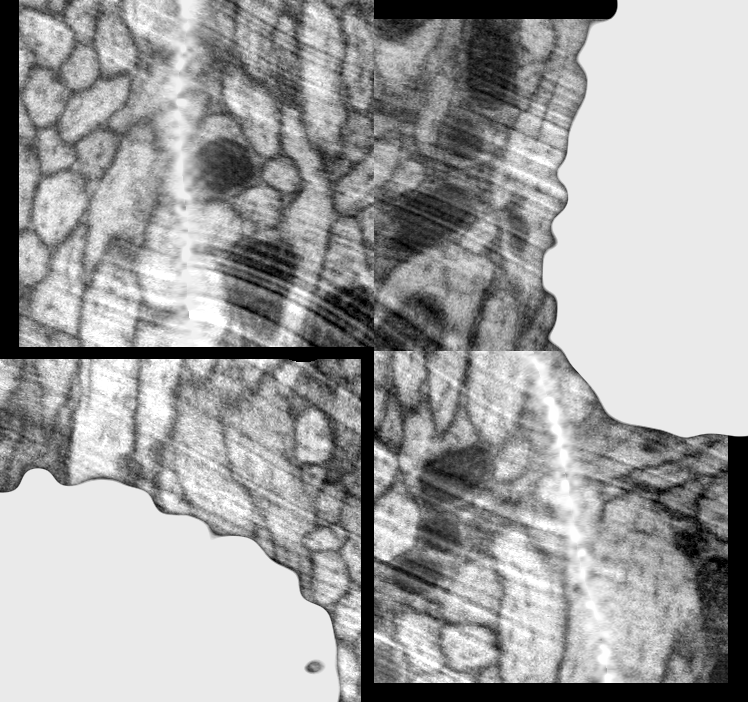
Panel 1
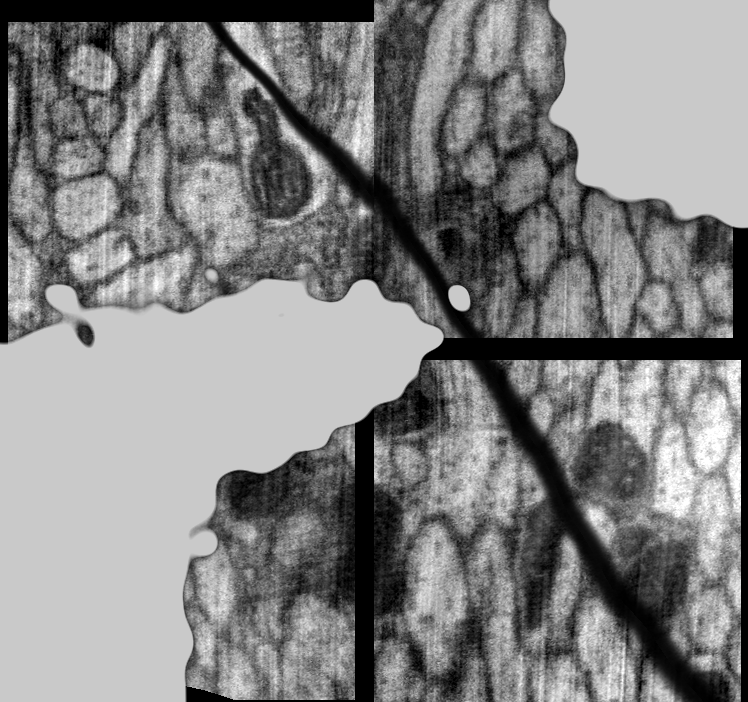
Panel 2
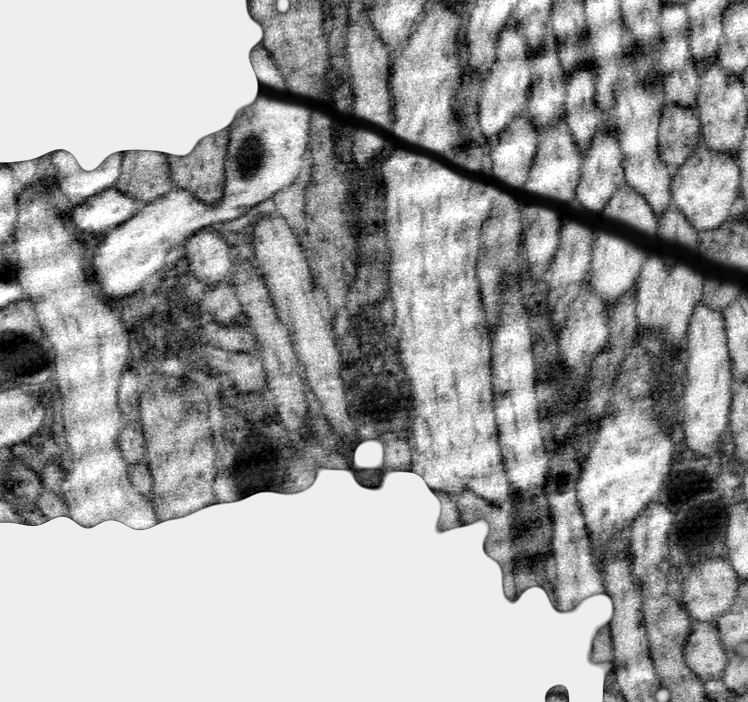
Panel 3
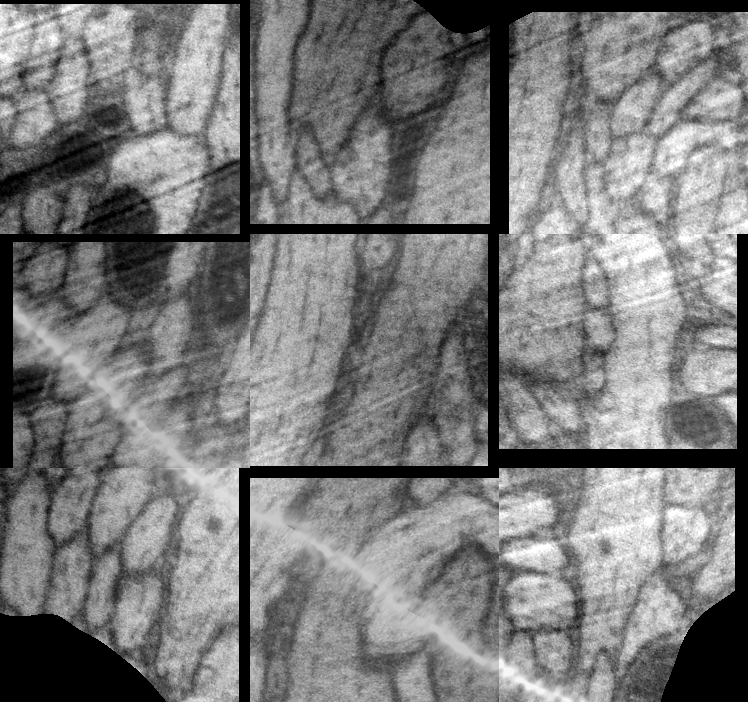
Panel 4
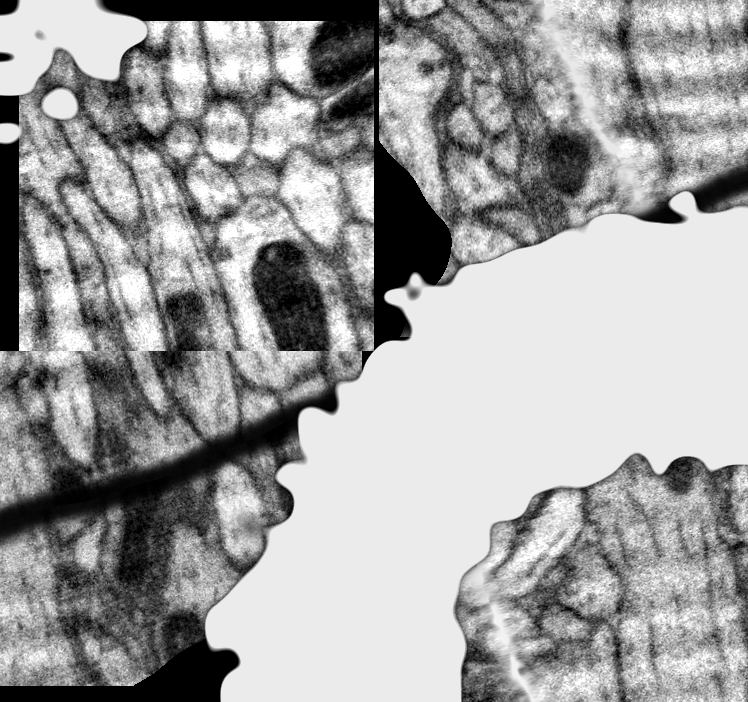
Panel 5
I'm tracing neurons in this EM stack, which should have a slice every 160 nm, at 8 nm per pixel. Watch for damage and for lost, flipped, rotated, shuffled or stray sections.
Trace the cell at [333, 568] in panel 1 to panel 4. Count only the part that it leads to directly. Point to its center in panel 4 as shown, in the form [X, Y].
[528, 600]

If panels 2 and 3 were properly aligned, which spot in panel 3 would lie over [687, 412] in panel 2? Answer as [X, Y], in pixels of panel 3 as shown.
[718, 369]

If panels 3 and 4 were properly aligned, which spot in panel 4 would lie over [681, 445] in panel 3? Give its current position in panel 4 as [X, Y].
[117, 154]

